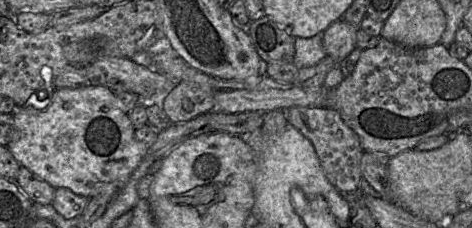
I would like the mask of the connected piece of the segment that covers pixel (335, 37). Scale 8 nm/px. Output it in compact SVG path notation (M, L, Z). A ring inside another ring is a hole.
M344 20L333 23L323 33L323 47L327 56L339 63L345 59L356 46L356 34L359 27L355 27Z

